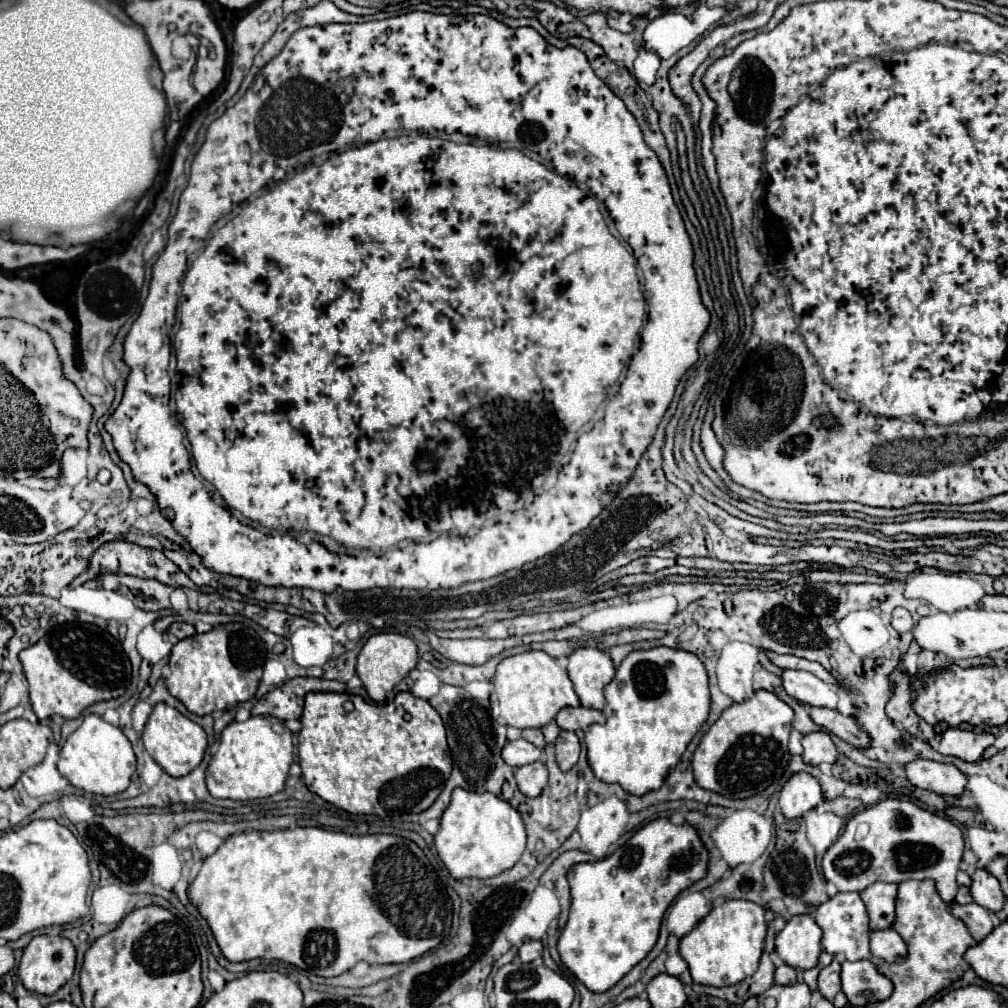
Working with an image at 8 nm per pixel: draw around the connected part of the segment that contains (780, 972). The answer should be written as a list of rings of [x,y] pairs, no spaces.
[[[781,965],[779,969],[775,969],[775,983],[777,985],[793,985],[795,983],[795,969],[789,965]]]

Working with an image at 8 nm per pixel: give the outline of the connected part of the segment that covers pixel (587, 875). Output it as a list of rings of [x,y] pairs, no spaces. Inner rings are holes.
[[[661,817],[641,827],[613,855],[595,863],[579,863],[571,867],[567,873],[567,881],[571,885],[569,921],[563,927],[557,943],[563,965],[593,993],[605,993],[611,989],[611,985],[627,975],[653,949],[667,907],[681,891],[705,877],[707,863],[709,853],[703,847],[697,831],[689,825],[673,825],[669,819]]]

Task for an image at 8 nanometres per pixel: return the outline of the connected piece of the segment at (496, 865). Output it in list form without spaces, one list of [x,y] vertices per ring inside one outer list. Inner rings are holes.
[[[455,789],[441,817],[435,847],[453,879],[495,877],[519,861],[525,851],[525,827],[517,809],[493,793],[471,793]]]

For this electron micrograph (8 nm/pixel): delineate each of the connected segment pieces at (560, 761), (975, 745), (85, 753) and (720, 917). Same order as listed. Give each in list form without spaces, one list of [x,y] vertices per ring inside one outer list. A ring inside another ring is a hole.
[[[561,731],[555,741],[557,765],[561,771],[569,771],[579,759],[579,739],[571,731]]]
[[[947,729],[941,737],[939,743],[939,753],[943,755],[953,755],[963,761],[975,763],[981,759],[983,751],[995,743],[995,737],[991,733],[973,733],[973,731],[963,731],[963,729]]]
[[[87,715],[81,727],[67,737],[59,753],[57,769],[73,787],[83,789],[85,793],[95,793],[105,797],[117,795],[125,791],[131,783],[131,775],[135,773],[135,753],[131,741],[119,727],[109,725],[99,715]]]
[[[727,899],[725,903],[711,909],[711,913],[679,941],[679,955],[685,959],[693,983],[725,987],[735,985],[751,977],[761,959],[765,941],[765,909],[751,901]]]

